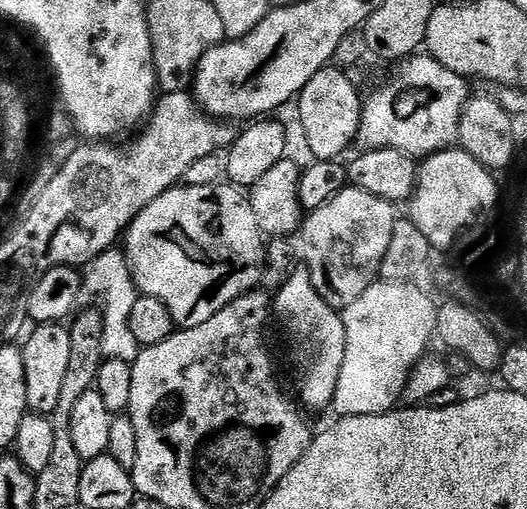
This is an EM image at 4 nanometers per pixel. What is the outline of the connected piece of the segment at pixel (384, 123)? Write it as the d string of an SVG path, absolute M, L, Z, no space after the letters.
M414 56L409 59L387 80L383 86L378 86L370 95L366 94L362 108L362 125L359 128L357 141L362 144L361 149L367 150L402 150L411 156L429 156L449 150L458 142L458 130L462 124L462 114L466 110L466 103L472 97L467 79L456 72L444 68L434 58L429 56Z

